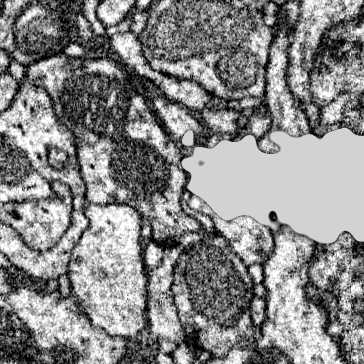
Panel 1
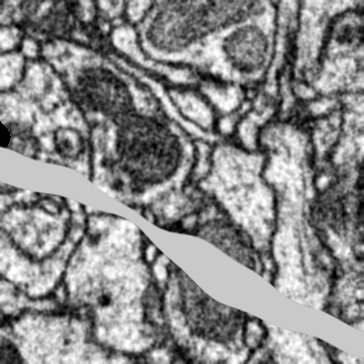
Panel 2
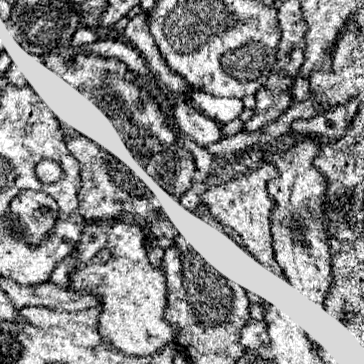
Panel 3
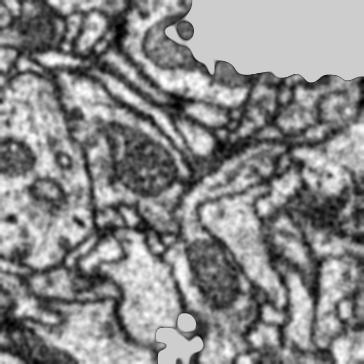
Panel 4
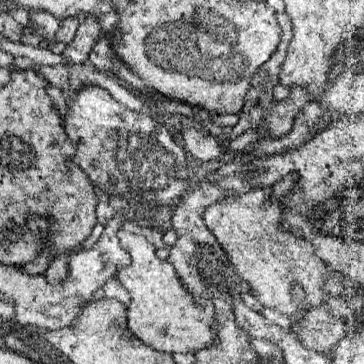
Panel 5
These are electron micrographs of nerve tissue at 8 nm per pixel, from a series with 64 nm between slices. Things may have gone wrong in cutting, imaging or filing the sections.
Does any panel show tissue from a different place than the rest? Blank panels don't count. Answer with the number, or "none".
none

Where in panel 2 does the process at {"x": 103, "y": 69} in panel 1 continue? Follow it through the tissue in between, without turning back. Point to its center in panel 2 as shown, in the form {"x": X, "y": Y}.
{"x": 136, "y": 148}

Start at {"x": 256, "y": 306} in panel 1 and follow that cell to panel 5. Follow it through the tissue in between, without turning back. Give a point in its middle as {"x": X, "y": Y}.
{"x": 268, "y": 350}

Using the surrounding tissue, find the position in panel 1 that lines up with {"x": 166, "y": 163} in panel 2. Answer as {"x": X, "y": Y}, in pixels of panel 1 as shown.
{"x": 159, "y": 181}

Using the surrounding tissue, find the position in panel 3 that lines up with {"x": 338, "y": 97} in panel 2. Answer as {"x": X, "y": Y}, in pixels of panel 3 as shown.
{"x": 350, "y": 94}

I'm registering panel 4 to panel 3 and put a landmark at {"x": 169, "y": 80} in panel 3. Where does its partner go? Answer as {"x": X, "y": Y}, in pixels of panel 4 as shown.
{"x": 157, "y": 91}

